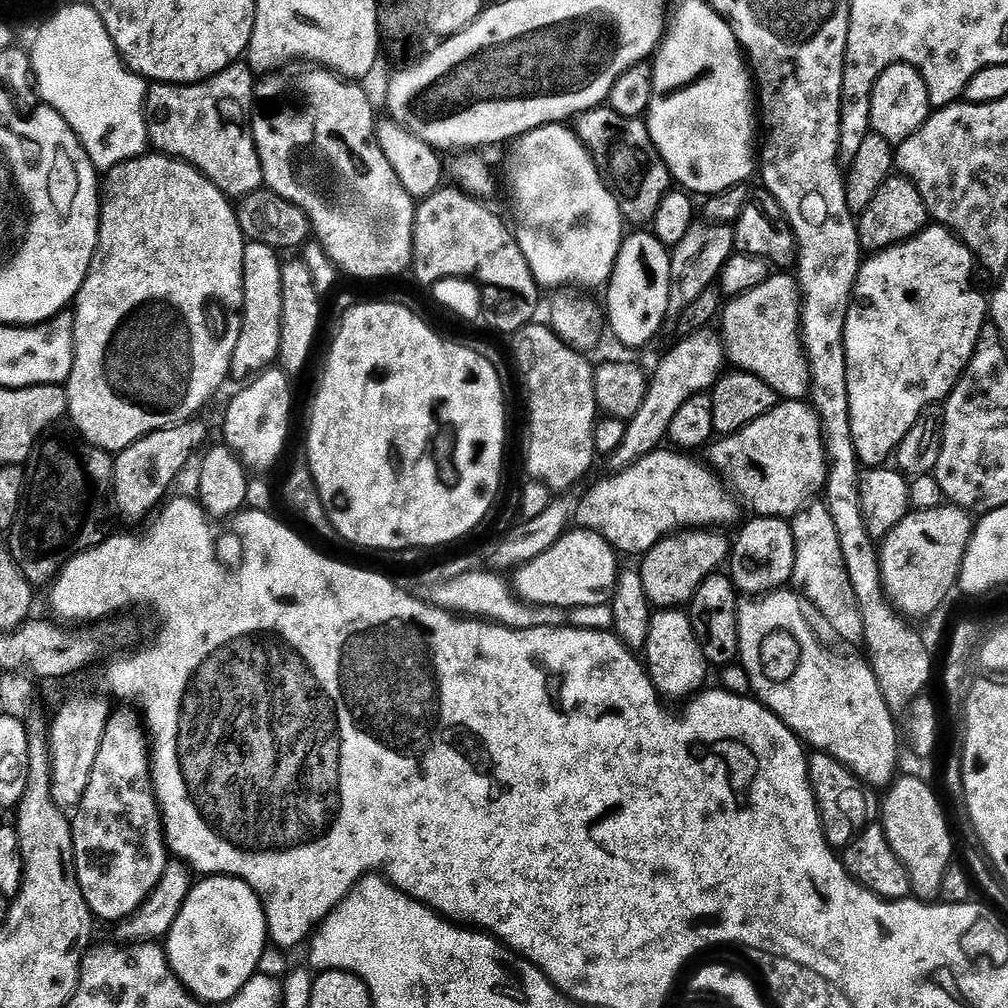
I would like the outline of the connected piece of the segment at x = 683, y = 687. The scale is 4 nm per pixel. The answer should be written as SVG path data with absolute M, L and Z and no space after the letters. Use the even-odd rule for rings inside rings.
M660 610L653 615L646 649L646 671L652 685L665 701L695 697L705 687L710 665L702 654L692 629L689 613L684 610ZM704 684L704 685L703 685ZM688 696L688 697L687 697Z

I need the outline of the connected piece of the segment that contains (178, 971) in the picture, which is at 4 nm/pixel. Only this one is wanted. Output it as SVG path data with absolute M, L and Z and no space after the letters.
M208 876L201 880L204 880L201 884L200 881L193 883L190 894L186 898L186 902L182 906L182 910L174 922L174 926L167 934L166 951L168 954L168 961L174 970L174 974L184 983L185 988L187 988L193 996L202 1001L205 1005L220 1004L220 1006L224 1006L227 1005L229 1000L234 998L234 994L238 994L238 990L242 990L242 986L246 986L246 982L250 982L252 976L257 975L260 959L262 958L262 950L269 947L270 944L268 920L264 916L264 906L261 904L260 899L257 898L256 891L254 891L246 881L237 880L234 876Z

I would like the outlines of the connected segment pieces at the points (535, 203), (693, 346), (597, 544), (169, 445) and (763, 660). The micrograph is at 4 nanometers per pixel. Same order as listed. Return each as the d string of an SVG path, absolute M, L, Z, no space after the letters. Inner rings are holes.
M543 124L533 132L519 137L511 145L512 161L508 164L508 180L512 183L512 200L516 203L514 235L536 283L541 289L561 289L563 286L586 284L592 288L607 285L624 244L626 221L608 187L596 161L571 127Z
M692 330L687 333L685 340L680 340L660 360L654 375L648 382L648 393L633 420L627 421L622 438L622 446L613 452L610 463L613 469L619 470L628 468L631 464L649 456L665 443L668 427L678 414L678 406L686 402L692 396L707 393L716 387L717 380L725 371L726 351L724 341L719 331L713 330ZM724 368L724 369L723 369Z
M565 531L560 541L550 546L550 550L515 569L514 587L523 599L531 604L549 604L552 608L565 610L598 606L611 601L622 571L621 565L616 565L616 549L597 532L575 531Z
M194 422L177 424L175 428L163 428L157 432L151 432L140 440L135 440L129 448L123 448L115 453L114 463L110 473L110 500L116 503L116 512L124 520L140 520L167 492L175 480L176 475L187 464L192 450L201 442L203 430Z
M777 590L767 593L759 598L752 598L747 601L749 604L741 603L738 608L738 627L740 630L740 654L739 663L743 664L746 674L750 674L750 682L755 699L759 700L764 707L769 708L777 716L778 719L788 727L791 732L796 733L805 745L811 746L813 749L821 752L827 752L829 756L833 756L838 762L842 762L855 776L860 777L865 785L873 784L881 790L887 789L889 785L897 779L896 759L900 756L900 740L896 737L896 720L897 717L886 706L886 698L882 698L882 690L878 690L878 682L876 675L872 673L871 667L867 663L852 664L849 668L840 668L837 672L831 672L824 665L824 652L820 648L815 648L816 640L812 637L812 632L808 629L808 624L804 621L804 616L800 613L800 604L802 600L795 591Z

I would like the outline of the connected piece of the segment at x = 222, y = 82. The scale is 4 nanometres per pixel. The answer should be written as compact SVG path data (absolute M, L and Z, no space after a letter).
M247 63L231 64L217 76L199 84L153 83L144 101L144 117L148 123L148 139L157 153L183 160L197 168L204 177L229 198L243 198L265 187L264 171L252 133L254 111L254 73Z

